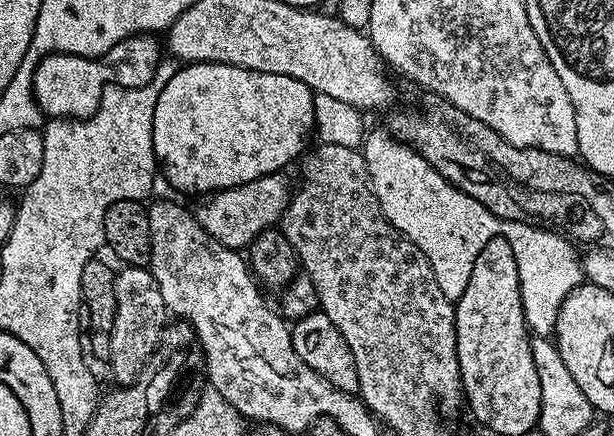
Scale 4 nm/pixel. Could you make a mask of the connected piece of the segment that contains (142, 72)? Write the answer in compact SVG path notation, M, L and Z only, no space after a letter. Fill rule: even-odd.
M151 33L123 38L97 58L75 54L51 54L43 58L34 73L34 95L48 118L87 118L97 109L107 86L143 88L151 83L163 57L163 47Z

